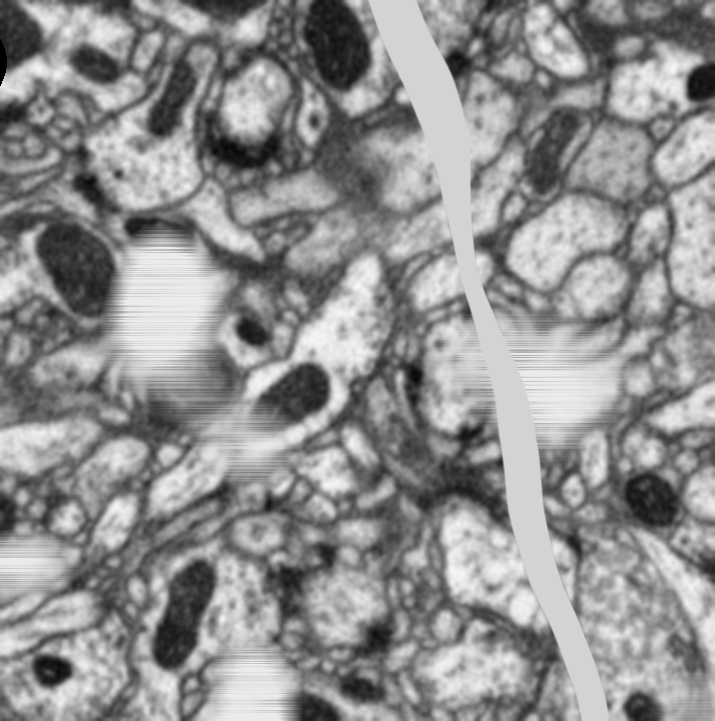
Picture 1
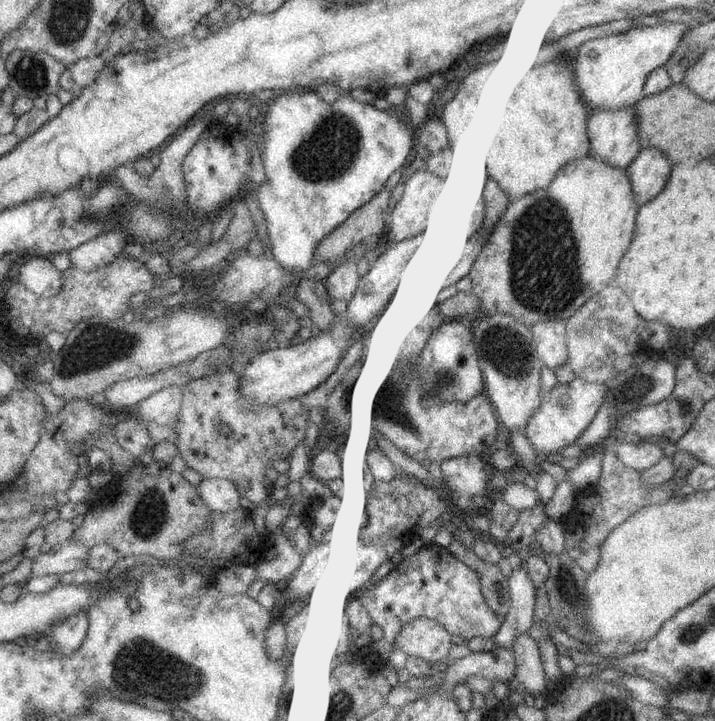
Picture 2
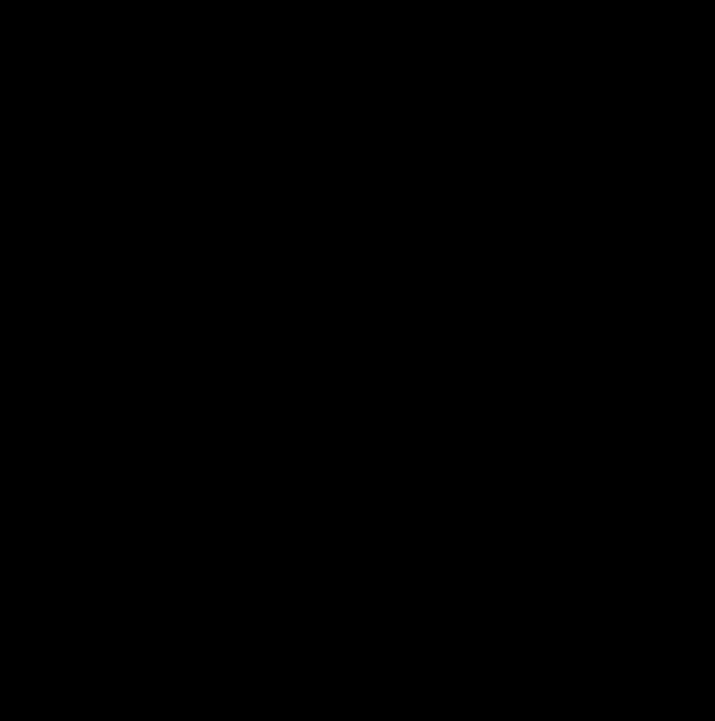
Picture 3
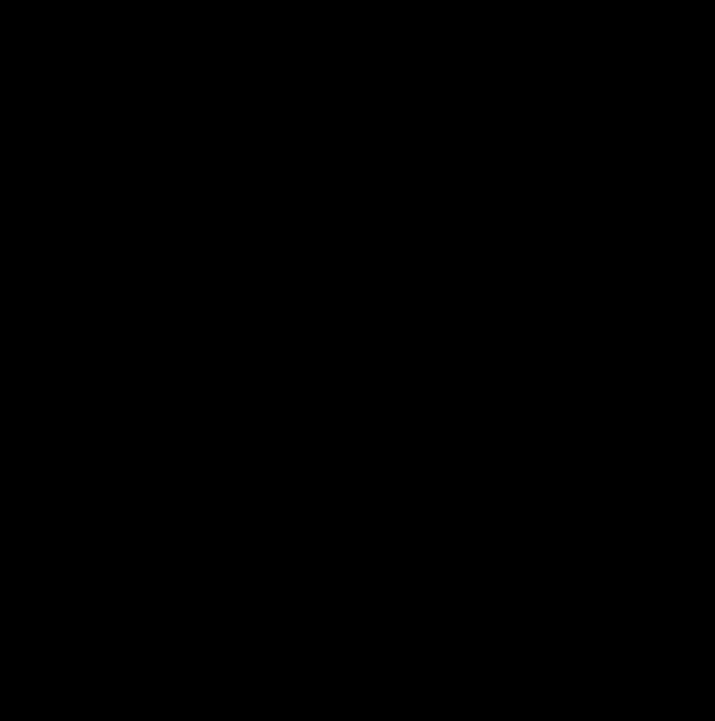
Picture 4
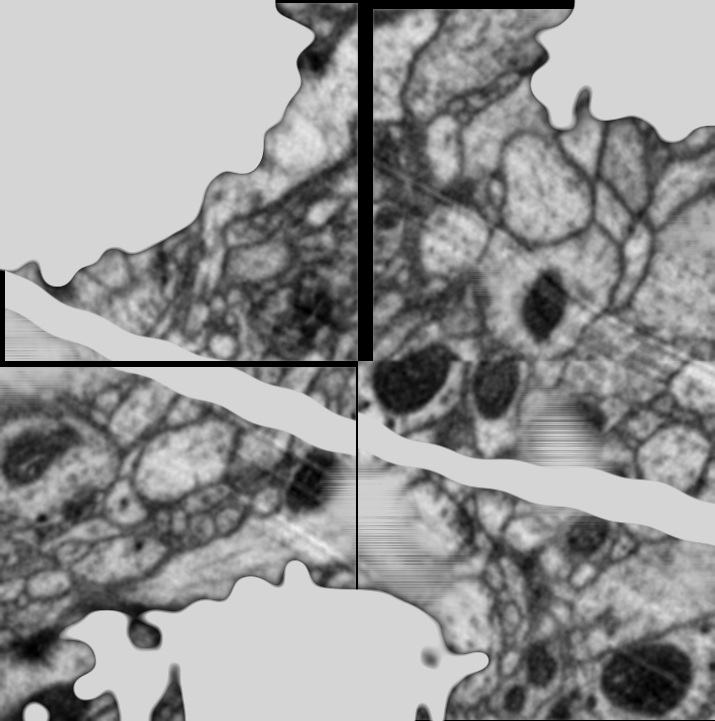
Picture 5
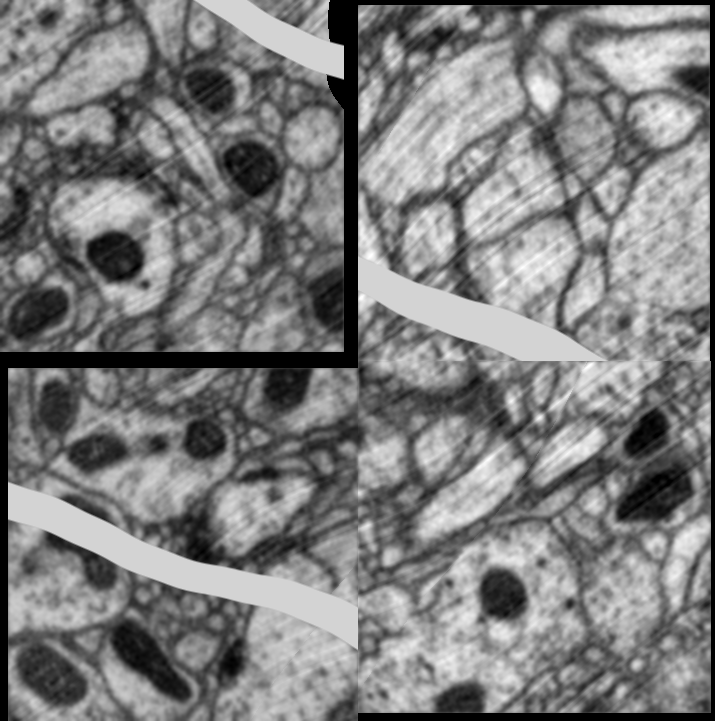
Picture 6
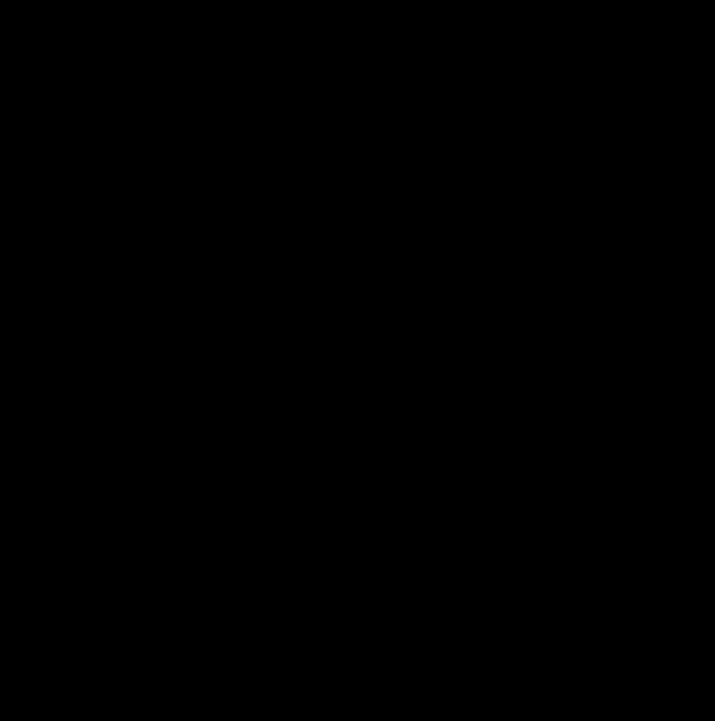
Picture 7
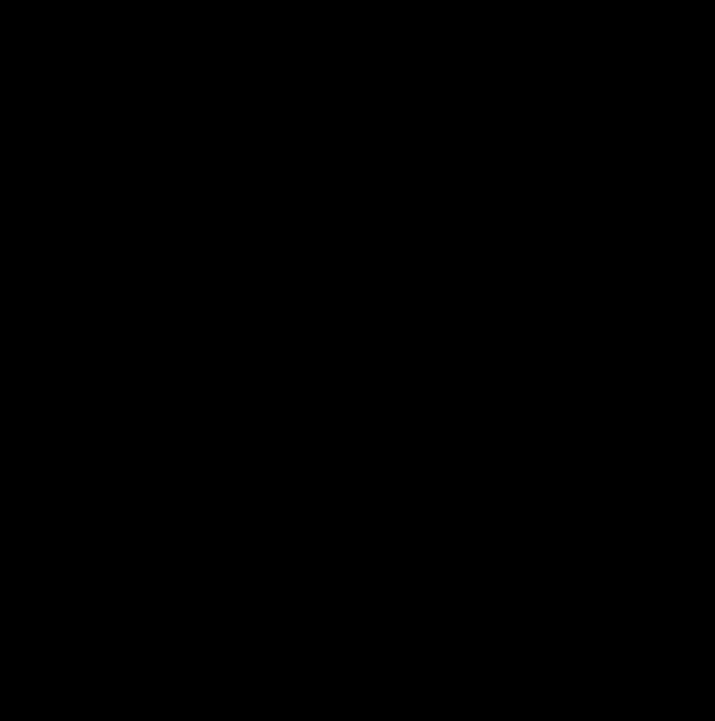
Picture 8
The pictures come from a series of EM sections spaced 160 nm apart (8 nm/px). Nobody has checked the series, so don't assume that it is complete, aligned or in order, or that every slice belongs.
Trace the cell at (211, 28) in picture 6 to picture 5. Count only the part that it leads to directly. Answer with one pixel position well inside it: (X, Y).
(550, 362)

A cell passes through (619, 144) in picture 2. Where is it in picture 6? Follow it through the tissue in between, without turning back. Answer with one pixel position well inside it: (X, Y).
(592, 230)

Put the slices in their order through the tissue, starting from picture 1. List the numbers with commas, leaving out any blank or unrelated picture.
1, 6, 5, 2

